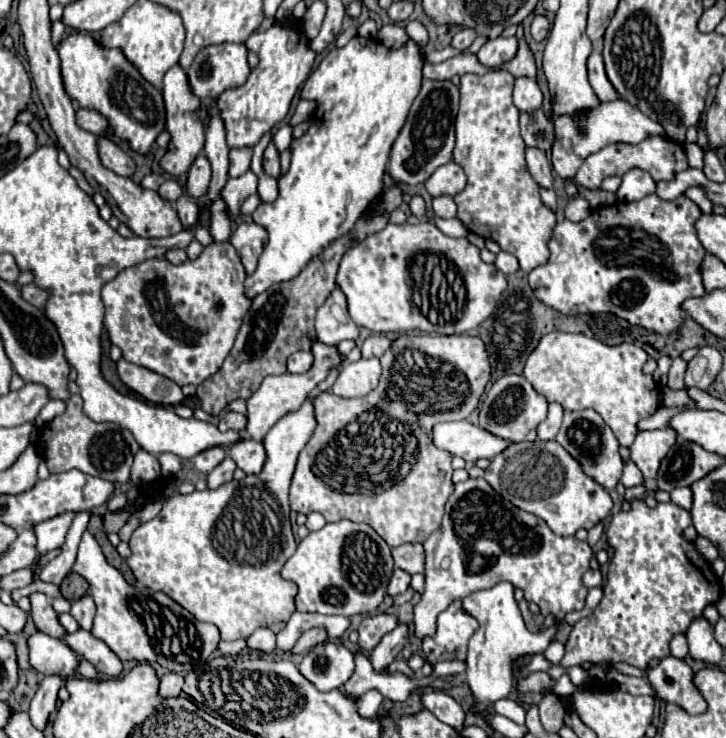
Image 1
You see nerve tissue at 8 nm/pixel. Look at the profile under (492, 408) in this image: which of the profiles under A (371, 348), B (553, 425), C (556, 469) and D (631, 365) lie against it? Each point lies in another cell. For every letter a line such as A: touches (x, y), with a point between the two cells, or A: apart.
A: apart
B: touches (546, 416)
C: touches (517, 441)
D: touches (535, 389)

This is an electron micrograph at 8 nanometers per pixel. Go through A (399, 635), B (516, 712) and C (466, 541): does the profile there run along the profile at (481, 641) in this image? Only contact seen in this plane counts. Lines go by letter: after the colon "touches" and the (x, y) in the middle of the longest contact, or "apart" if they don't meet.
A: apart
B: touches (497, 701)
C: touches (490, 589)

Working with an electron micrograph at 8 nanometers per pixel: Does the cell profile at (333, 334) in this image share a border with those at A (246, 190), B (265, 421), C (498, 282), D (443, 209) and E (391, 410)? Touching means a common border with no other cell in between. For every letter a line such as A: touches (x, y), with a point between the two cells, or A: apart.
A: apart
B: touches (325, 344)
C: touches (347, 308)
D: apart
E: apart

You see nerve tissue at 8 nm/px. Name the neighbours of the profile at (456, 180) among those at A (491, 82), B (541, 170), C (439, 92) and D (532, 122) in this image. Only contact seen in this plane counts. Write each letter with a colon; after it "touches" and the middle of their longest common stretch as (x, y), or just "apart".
A: touches (465, 176)
B: apart
C: touches (436, 168)
D: apart

